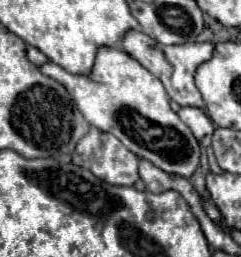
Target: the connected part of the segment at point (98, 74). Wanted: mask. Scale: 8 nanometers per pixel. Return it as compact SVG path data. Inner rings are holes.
M120 44L98 48L90 74L70 74L54 62L40 66L40 72L60 82L74 98L78 110L90 126L114 134L136 156L150 160L168 174L190 178L200 164L200 144L190 128L170 108L170 98L162 82L140 62L132 60Z

